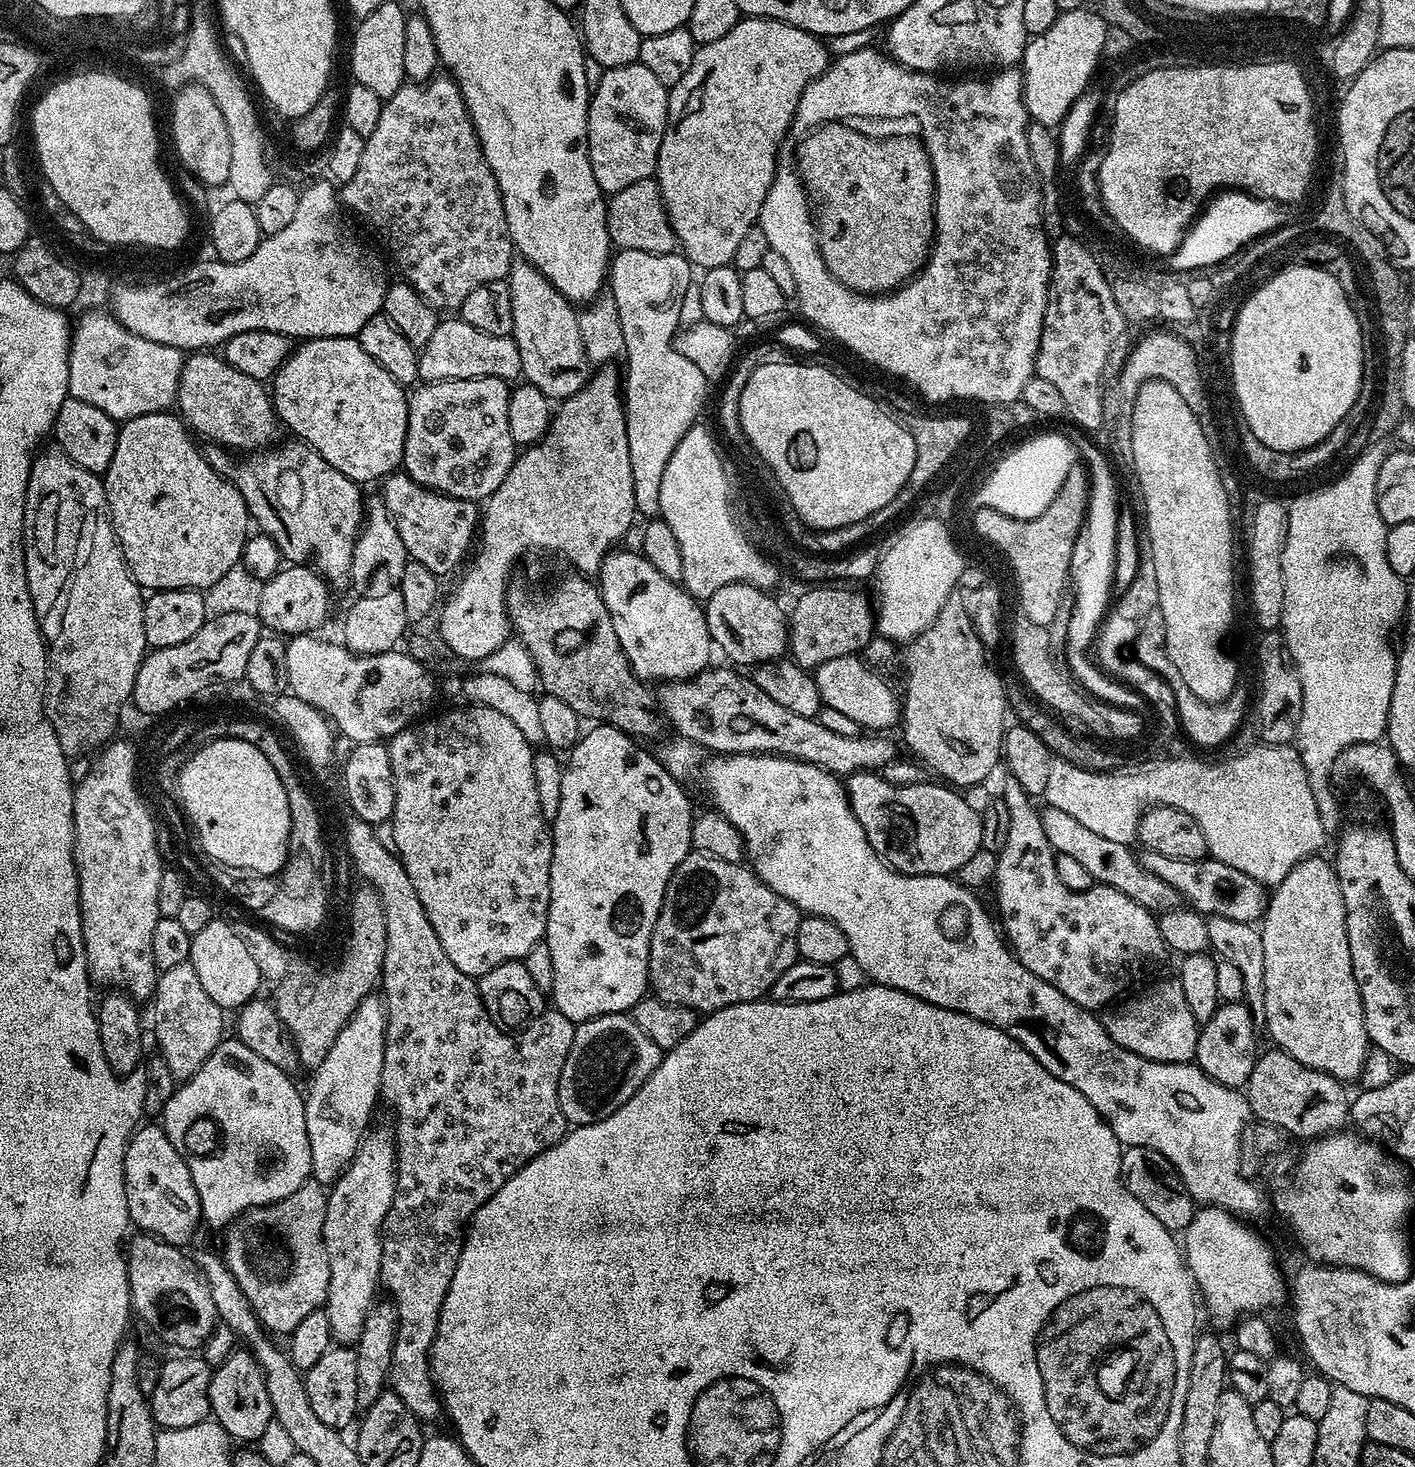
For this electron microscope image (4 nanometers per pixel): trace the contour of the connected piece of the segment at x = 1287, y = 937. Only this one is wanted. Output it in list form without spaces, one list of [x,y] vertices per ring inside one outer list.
[[[1317,854],[1308,856],[1302,862],[1298,862],[1298,866],[1294,866],[1294,870],[1290,870],[1290,874],[1286,874],[1286,878],[1282,878],[1282,882],[1271,889],[1268,907],[1264,910],[1262,927],[1260,928],[1262,951],[1266,953],[1266,982],[1264,983],[1266,994],[1264,995],[1263,1027],[1268,1028],[1273,1042],[1276,1043],[1273,1045],[1279,1051],[1290,1054],[1295,1060],[1306,1066],[1330,1074],[1335,1080],[1349,1082],[1348,1080],[1352,1079],[1355,1081],[1365,1068],[1369,1057],[1370,1041],[1366,1030],[1366,1022],[1364,1021],[1364,1011],[1362,1010],[1362,994],[1358,990],[1358,982],[1354,978],[1354,970],[1350,962],[1350,942],[1346,934],[1346,906],[1342,902],[1342,886],[1335,867],[1329,861],[1327,864],[1322,857],[1323,855]]]

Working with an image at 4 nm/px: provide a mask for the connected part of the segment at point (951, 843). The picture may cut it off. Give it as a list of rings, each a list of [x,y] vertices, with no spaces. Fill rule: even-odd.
[[[879,771],[874,772],[854,772],[846,780],[846,791],[848,794],[848,804],[854,810],[854,816],[858,818],[858,822],[862,822],[862,830],[866,830],[866,838],[870,842],[870,846],[875,852],[887,853],[887,848],[892,844],[892,831],[897,828],[900,831],[900,849],[896,852],[896,860],[894,859],[894,867],[898,872],[904,872],[908,876],[952,876],[959,873],[960,868],[974,857],[981,849],[982,842],[982,822],[980,821],[980,813],[975,812],[967,805],[965,797],[961,795],[955,787],[945,786],[940,782],[932,782],[936,784],[896,784],[892,785],[890,781],[883,780]]]

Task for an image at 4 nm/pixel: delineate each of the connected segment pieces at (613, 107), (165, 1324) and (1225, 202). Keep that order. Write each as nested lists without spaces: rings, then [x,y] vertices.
[[[638,62],[605,71],[597,92],[588,101],[588,157],[594,178],[605,194],[626,190],[626,186],[649,179],[655,173],[658,150],[669,126],[668,94],[669,89]]]
[[[136,1234],[127,1241],[126,1244],[126,1259],[128,1262],[128,1281],[130,1282],[130,1294],[132,1295],[132,1308],[138,1320],[141,1320],[154,1335],[160,1340],[165,1340],[168,1344],[173,1344],[176,1350],[200,1350],[203,1349],[205,1342],[210,1338],[210,1334],[218,1323],[218,1317],[216,1315],[216,1307],[214,1306],[214,1298],[210,1298],[210,1286],[206,1282],[206,1278],[201,1274],[200,1269],[197,1268],[195,1259],[190,1258],[184,1253],[183,1247],[175,1244],[167,1244],[162,1242],[156,1236],[150,1236],[147,1234]]]
[[[1239,190],[1223,191],[1205,205],[1183,242],[1168,258],[1168,263],[1172,269],[1188,273],[1217,267],[1235,257],[1246,245],[1282,226],[1288,218],[1286,212],[1287,209],[1275,201]]]

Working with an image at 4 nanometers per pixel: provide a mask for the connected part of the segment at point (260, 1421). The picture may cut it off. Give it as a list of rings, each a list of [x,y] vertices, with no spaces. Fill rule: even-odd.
[[[237,1350],[226,1358],[226,1362],[212,1368],[210,1382],[211,1415],[216,1423],[228,1431],[233,1441],[259,1441],[260,1435],[268,1424],[273,1423],[274,1417],[270,1406],[270,1394],[266,1394],[266,1378],[258,1362],[247,1350]]]

